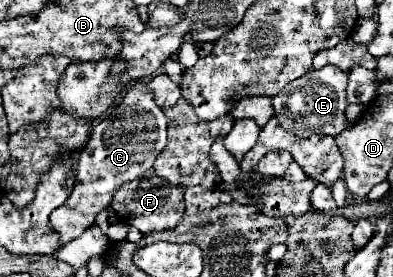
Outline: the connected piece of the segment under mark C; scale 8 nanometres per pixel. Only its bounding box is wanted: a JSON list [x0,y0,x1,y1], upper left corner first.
[50,82,168,244]

